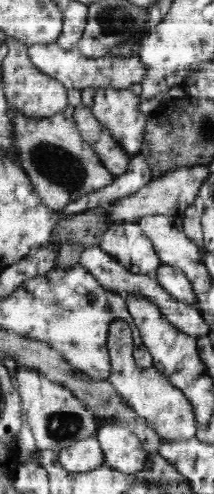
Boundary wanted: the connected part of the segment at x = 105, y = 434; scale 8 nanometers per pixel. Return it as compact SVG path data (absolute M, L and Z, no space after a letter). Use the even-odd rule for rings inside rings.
M99 423L94 437L101 444L104 463L111 469L127 475L143 471L149 452L143 449L141 440L127 426Z

